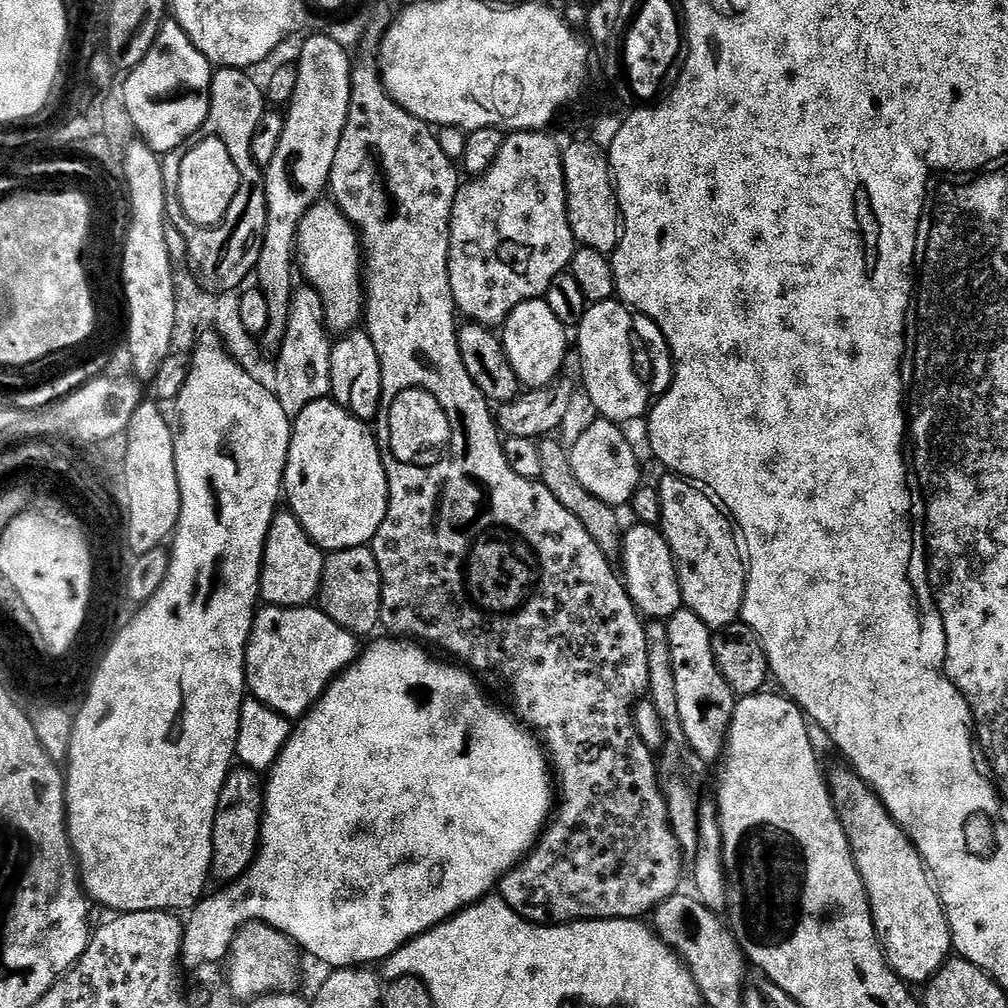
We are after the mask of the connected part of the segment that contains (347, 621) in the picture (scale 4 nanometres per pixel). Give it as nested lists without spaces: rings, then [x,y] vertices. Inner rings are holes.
[[[371,547],[344,548],[341,552],[328,552],[324,557],[322,582],[318,607],[338,626],[342,626],[357,638],[371,637],[375,628],[381,627],[380,607],[382,606],[382,586],[378,562]]]

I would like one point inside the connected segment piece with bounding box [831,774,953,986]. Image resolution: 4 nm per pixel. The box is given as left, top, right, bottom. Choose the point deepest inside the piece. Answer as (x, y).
(913, 930)

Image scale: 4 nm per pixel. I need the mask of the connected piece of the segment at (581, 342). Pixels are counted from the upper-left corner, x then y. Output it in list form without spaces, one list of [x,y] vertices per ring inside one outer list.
[[[613,298],[611,300],[603,300],[602,302],[598,302],[597,304],[585,307],[584,309],[584,316],[582,319],[580,319],[580,323],[578,327],[575,329],[574,332],[574,348],[576,351],[576,348],[578,351],[580,351],[580,376],[582,379],[584,379],[584,386],[582,382],[582,388],[588,393],[586,393],[586,399],[591,404],[591,407],[595,409],[597,413],[603,419],[610,420],[613,422],[625,422],[624,420],[636,420],[645,415],[649,411],[650,408],[650,393],[649,393],[649,387],[643,384],[642,378],[638,378],[636,373],[634,373],[633,369],[631,368],[631,357],[628,353],[628,318],[633,313],[629,311],[627,307],[619,299]]]

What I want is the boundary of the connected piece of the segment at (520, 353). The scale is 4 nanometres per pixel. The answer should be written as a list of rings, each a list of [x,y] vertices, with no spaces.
[[[537,298],[527,300],[512,309],[508,313],[508,319],[502,325],[502,341],[509,364],[513,368],[519,383],[525,389],[546,387],[553,379],[565,371],[564,359],[568,356],[568,348],[570,352],[570,332],[564,323],[554,314],[554,310],[550,310],[547,299]]]

